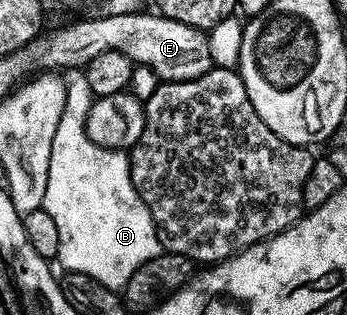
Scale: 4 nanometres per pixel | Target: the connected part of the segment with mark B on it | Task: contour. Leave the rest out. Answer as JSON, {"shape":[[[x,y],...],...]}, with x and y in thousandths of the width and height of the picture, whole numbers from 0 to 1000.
{"shape":[[[239,244],[196,254],[187,356],[170,384],[170,410],[159,410],[159,448],[147,448],[147,537],[135,549],[124,667],[159,689],[159,717],[170,727],[164,822],[190,863],[225,860],[311,911],[357,917],[378,867],[427,822],[467,806],[470,787],[452,749],[452,714],[372,559],[369,489],[274,460],[251,435],[245,365],[268,321],[271,305],[256,298],[256,273]]]}

